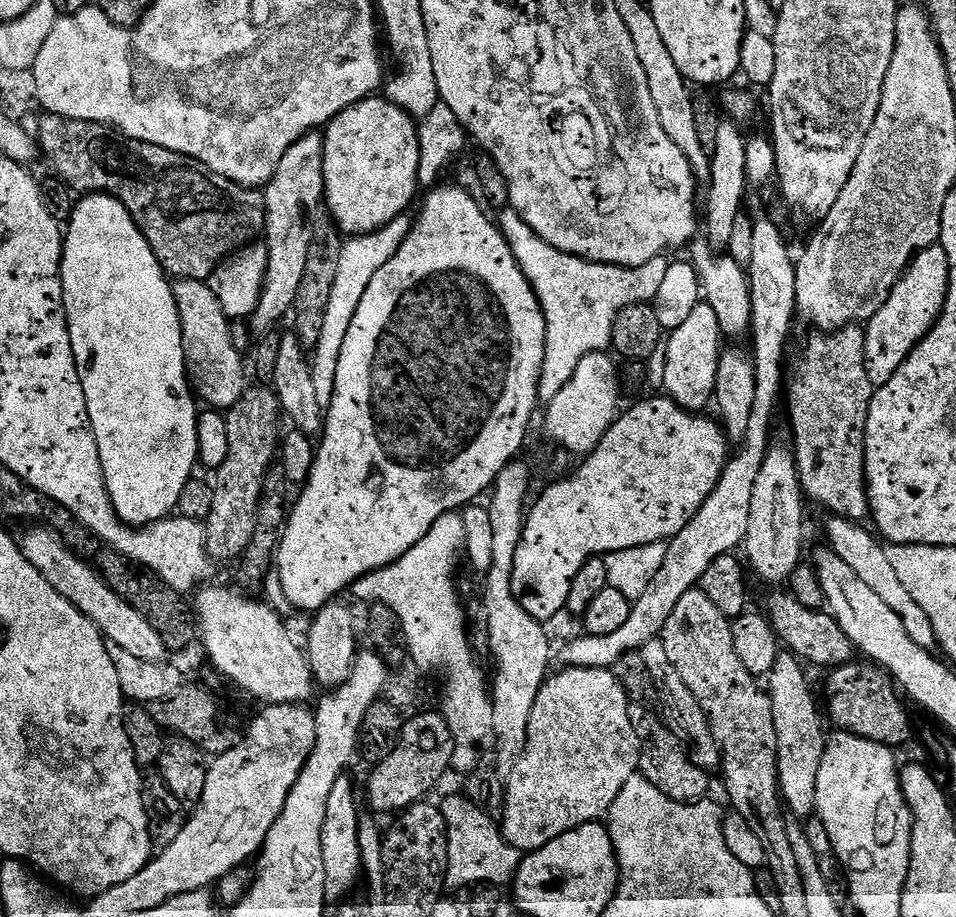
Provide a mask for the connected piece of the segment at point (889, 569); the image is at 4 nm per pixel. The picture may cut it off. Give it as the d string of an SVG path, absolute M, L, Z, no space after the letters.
M832 516L829 521L827 547L836 552L838 558L842 558L842 562L846 562L846 566L850 566L850 570L854 570L854 574L858 574L858 578L862 578L862 582L866 582L866 586L870 586L870 590L874 590L874 594L878 594L878 598L894 610L894 614L898 614L898 618L902 618L902 626L906 626L906 632L914 638L914 642L918 642L918 646L931 649L936 644L934 626L930 618L926 618L926 610L922 610L922 606L914 602L910 590L902 586L894 565L886 555L885 545L871 531L868 533L863 523L847 520L844 516Z

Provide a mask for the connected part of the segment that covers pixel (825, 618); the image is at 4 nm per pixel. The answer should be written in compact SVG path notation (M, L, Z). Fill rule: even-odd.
M787 590L773 592L776 593L773 594L768 608L766 607L766 614L772 621L772 629L779 636L781 645L784 645L791 655L803 658L809 665L817 664L818 667L824 668L823 670L853 663L855 656L852 655L857 655L858 650L852 644L852 640L846 638L846 634L838 626L831 612L827 610L815 612L802 606L802 602L798 602L798 598L794 598Z

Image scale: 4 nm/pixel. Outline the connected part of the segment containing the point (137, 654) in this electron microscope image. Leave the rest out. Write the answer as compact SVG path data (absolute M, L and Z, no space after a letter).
M32 526L28 533L19 537L18 543L22 554L66 598L74 607L88 616L90 622L101 632L104 639L109 644L122 646L122 650L134 654L134 658L142 658L142 662L161 662L169 655L168 647L162 642L158 630L134 610L121 596L114 594L110 586L102 577L96 573L95 568L91 568L86 561L81 560L76 553L69 550L64 544L64 540L59 534L53 532L47 526Z

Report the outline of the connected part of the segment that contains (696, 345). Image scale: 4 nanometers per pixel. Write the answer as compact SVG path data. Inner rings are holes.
M706 302L694 306L693 312L674 330L662 348L664 356L664 388L669 400L687 412L697 414L713 403L716 395L716 375L722 351L722 333L714 310Z

